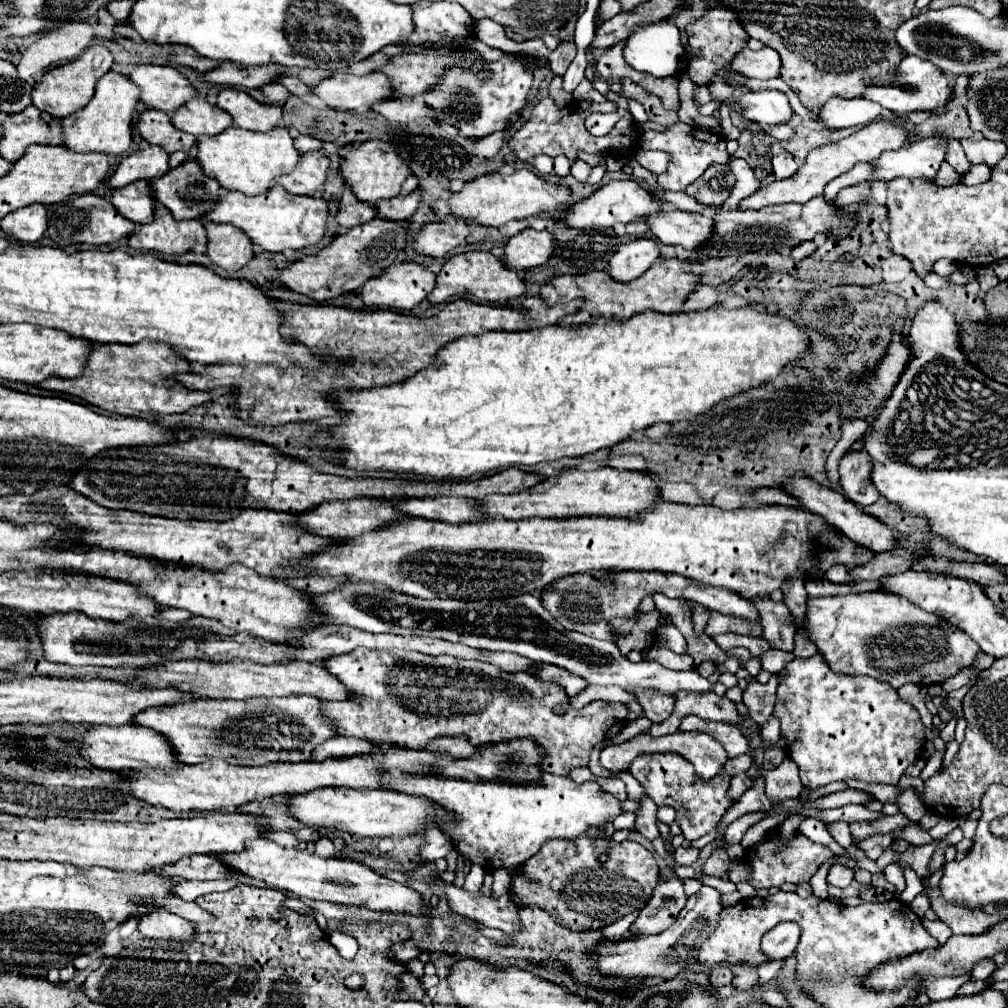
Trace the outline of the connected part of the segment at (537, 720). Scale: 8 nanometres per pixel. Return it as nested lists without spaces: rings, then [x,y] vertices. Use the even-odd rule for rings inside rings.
[[[360,646],[348,654],[328,658],[324,662],[324,668],[334,678],[338,678],[350,694],[350,698],[342,702],[322,702],[322,716],[332,720],[338,734],[342,736],[356,736],[372,742],[392,742],[414,750],[422,750],[432,738],[454,734],[466,734],[472,746],[530,738],[542,750],[540,770],[558,776],[568,776],[572,768],[588,766],[592,748],[618,736],[626,724],[628,714],[628,708],[624,704],[604,700],[590,702],[582,710],[574,710],[568,706],[564,688],[556,682],[546,682],[530,674],[506,674],[496,666],[476,660],[458,660],[452,656],[426,656],[406,650],[368,650]],[[558,704],[566,708],[566,714],[554,714],[554,708]]]

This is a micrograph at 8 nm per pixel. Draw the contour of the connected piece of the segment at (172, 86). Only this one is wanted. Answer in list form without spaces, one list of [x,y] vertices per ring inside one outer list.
[[[136,66],[128,78],[140,88],[140,102],[148,108],[174,114],[186,100],[196,96],[192,84],[172,66]]]

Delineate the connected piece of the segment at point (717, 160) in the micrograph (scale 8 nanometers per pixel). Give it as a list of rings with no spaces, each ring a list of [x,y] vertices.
[[[676,122],[674,126],[670,126],[668,132],[646,130],[640,136],[640,146],[646,148],[646,150],[666,150],[666,152],[670,152],[670,156],[672,156],[670,170],[666,170],[666,174],[658,176],[658,184],[666,190],[686,190],[686,186],[690,186],[698,176],[702,176],[708,166],[730,162],[726,142],[720,134],[714,134],[710,130],[702,130],[702,138],[700,138],[700,134],[696,134],[696,130],[692,126],[682,124],[682,122]]]

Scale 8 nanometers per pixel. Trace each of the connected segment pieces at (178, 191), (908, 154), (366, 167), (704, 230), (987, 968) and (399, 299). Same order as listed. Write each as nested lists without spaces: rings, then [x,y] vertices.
[[[186,160],[184,164],[170,170],[168,174],[150,180],[150,190],[154,194],[154,200],[164,204],[178,220],[200,218],[202,214],[206,214],[208,210],[216,206],[218,196],[220,196],[218,182],[214,182],[212,178],[206,178],[206,174],[202,174],[202,168],[198,166],[196,160]]]
[[[924,138],[892,150],[872,160],[874,176],[872,180],[890,182],[894,178],[928,178],[932,180],[944,161],[946,140],[942,138]]]
[[[362,142],[362,144],[354,144],[340,162],[340,174],[344,178],[344,182],[350,186],[352,194],[366,204],[374,204],[376,200],[384,200],[384,198],[394,198],[400,194],[402,182],[410,176],[408,164],[394,154],[394,150],[390,150],[390,146],[386,142]]]
[[[662,210],[644,216],[650,232],[656,240],[670,246],[682,246],[686,250],[696,250],[706,238],[710,238],[710,218],[702,214],[682,212],[682,210]]]
[[[993,959],[980,961],[972,971],[973,980],[985,981],[995,970]]]
[[[396,262],[382,274],[370,278],[370,282],[364,284],[360,296],[368,308],[394,310],[394,312],[412,310],[416,304],[420,304],[430,294],[430,290],[434,288],[434,278],[436,278],[436,274],[428,272],[424,266],[420,266],[416,262]]]

